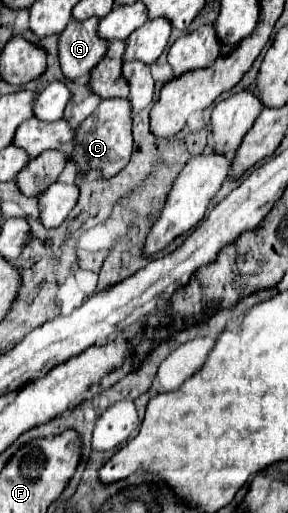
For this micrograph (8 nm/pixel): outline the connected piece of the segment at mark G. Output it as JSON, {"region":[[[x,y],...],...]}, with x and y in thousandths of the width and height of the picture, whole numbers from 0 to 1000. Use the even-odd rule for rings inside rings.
{"region":[[[340,33],[292,45],[243,45],[201,76],[201,119],[229,154],[306,146],[313,135],[361,111],[375,84],[333,68]]]}

